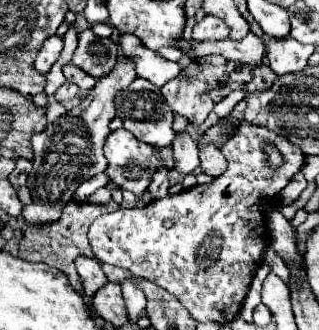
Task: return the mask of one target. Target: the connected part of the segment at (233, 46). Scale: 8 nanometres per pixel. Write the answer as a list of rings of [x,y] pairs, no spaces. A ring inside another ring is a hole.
[[[249,32],[243,40],[231,40],[225,38],[221,42],[187,42],[181,38],[181,50],[185,50],[187,56],[207,56],[207,54],[221,54],[227,60],[233,62],[243,62],[249,66],[259,66],[263,64],[265,58],[265,44],[263,38],[255,36],[253,32]]]

